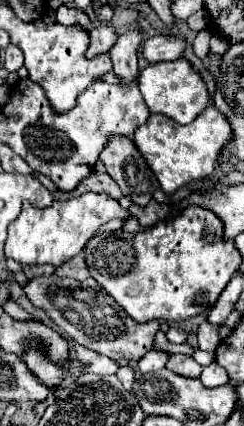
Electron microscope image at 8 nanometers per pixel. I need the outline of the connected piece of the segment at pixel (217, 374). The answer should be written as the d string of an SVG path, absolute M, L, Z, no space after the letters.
M212 362L212 364L208 364L208 366L202 368L200 382L202 382L204 386L208 386L208 388L222 386L222 384L228 382L228 372L226 372L222 366L218 366L216 362Z

